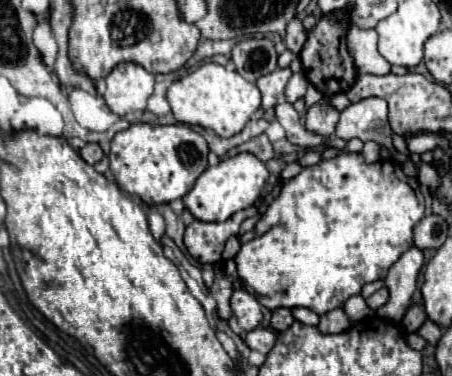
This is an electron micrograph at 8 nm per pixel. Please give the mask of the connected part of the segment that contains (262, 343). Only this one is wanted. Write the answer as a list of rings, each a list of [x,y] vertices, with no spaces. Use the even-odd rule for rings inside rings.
[[[255,328],[255,330],[247,332],[245,344],[251,350],[257,350],[261,354],[267,354],[273,348],[273,344],[275,344],[275,332],[273,330],[267,330],[267,328]]]

